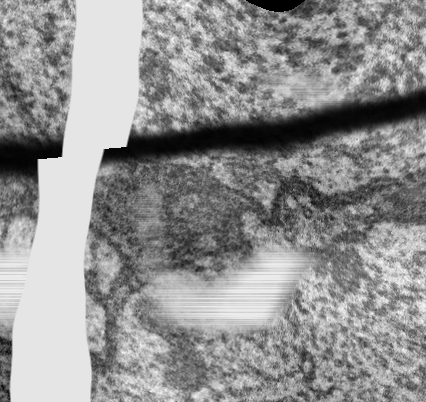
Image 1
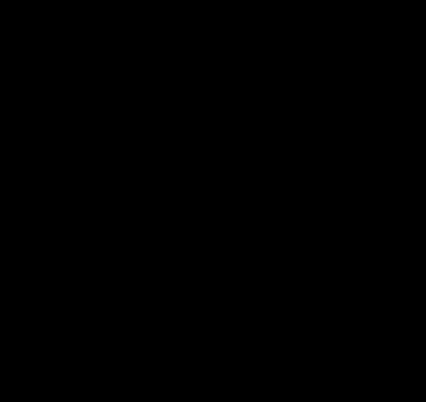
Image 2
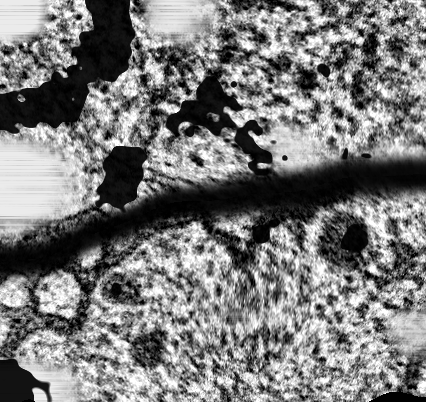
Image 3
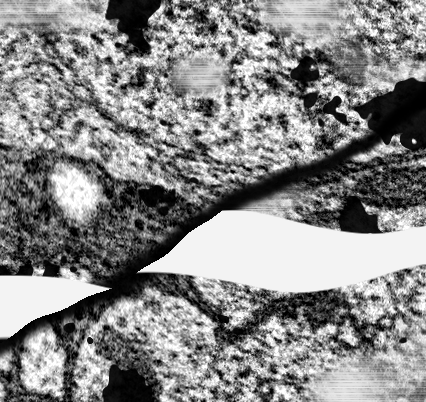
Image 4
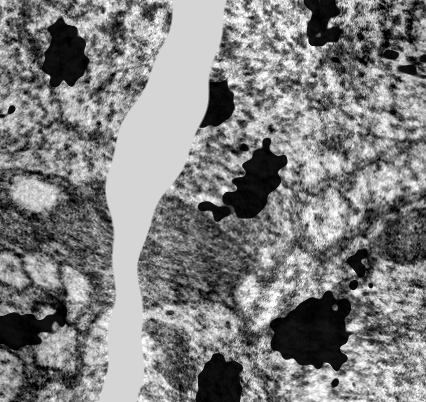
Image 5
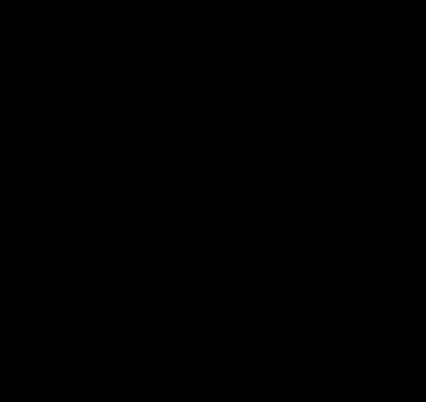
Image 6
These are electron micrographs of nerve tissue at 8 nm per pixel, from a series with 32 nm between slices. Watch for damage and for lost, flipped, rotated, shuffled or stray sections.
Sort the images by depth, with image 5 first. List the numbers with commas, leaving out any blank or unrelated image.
5, 4, 1, 3

